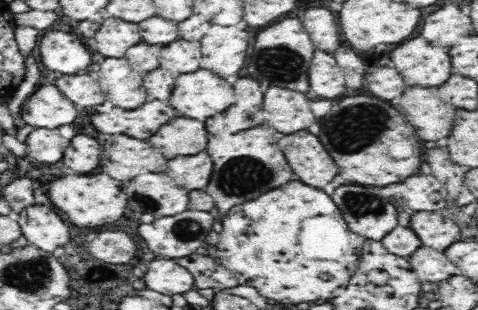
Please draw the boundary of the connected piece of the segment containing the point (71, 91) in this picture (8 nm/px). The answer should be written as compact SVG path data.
M80 74L80 76L64 75L64 78L61 77L56 82L56 86L60 88L60 92L66 98L70 98L78 106L90 108L90 106L98 106L104 102L104 94L102 94L98 82L86 74Z

